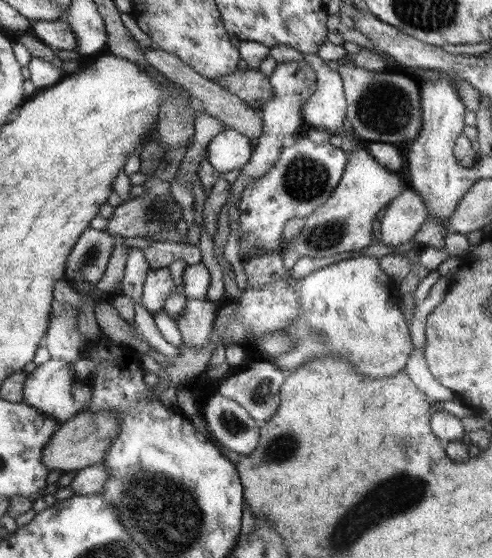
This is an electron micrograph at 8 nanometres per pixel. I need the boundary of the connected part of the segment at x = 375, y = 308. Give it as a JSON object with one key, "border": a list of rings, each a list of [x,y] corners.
{"border":[[[357,256],[349,260],[341,260],[330,266],[325,266],[313,271],[309,276],[294,281],[295,292],[302,304],[302,313],[284,328],[283,332],[292,338],[295,347],[287,354],[270,360],[273,365],[279,367],[285,374],[289,374],[294,368],[307,364],[315,358],[325,358],[329,354],[341,354],[347,358],[363,376],[369,378],[387,378],[399,371],[403,371],[414,344],[410,338],[408,322],[404,319],[400,308],[398,287],[380,267],[375,256]]]}

